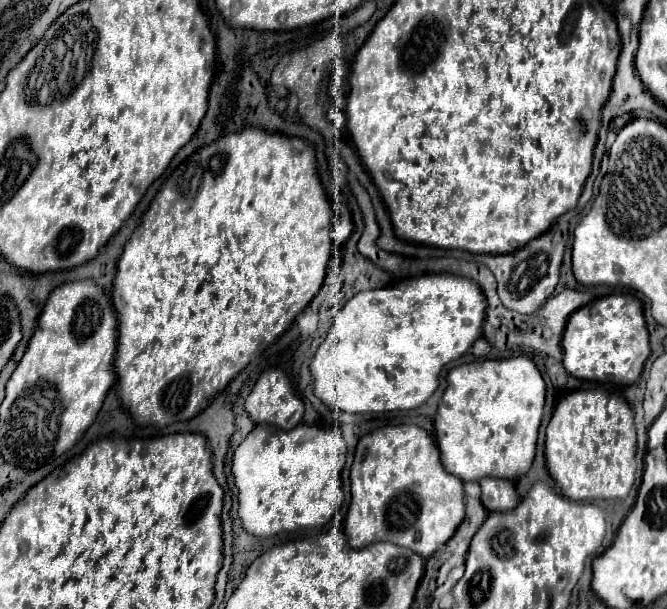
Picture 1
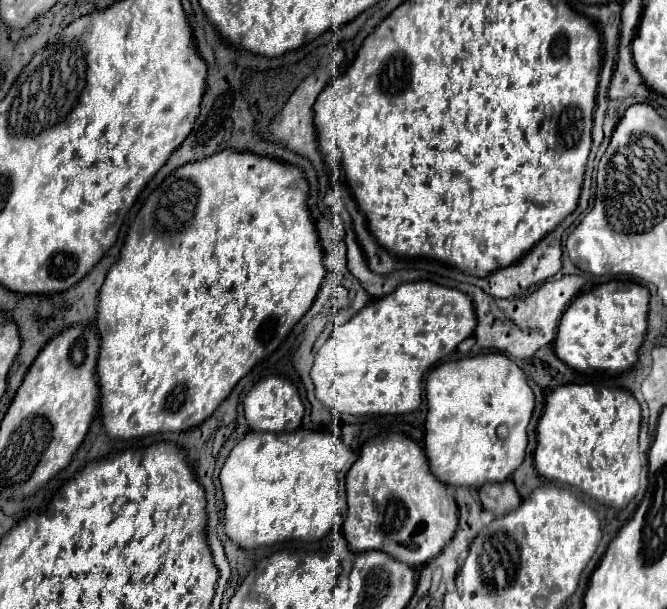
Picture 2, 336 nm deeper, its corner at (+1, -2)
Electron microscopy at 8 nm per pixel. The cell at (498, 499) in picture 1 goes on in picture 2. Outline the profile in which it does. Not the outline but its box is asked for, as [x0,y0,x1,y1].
[478,480,522,518]

